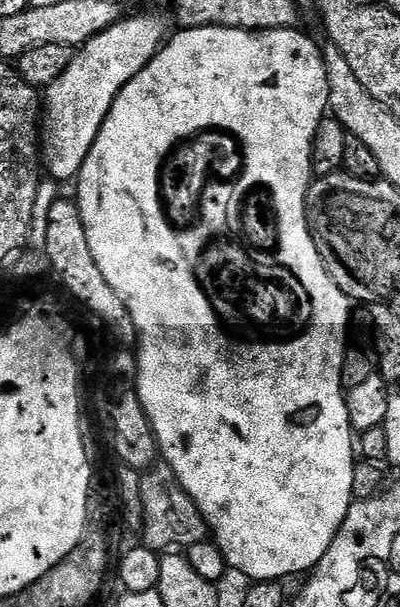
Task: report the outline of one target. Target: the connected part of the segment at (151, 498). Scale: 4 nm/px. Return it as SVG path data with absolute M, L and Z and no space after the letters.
M156 462L146 469L140 478L140 490L144 506L141 536L150 551L163 554L168 550L185 550L208 539L209 529L201 510L197 510L193 498L181 486L168 464Z

